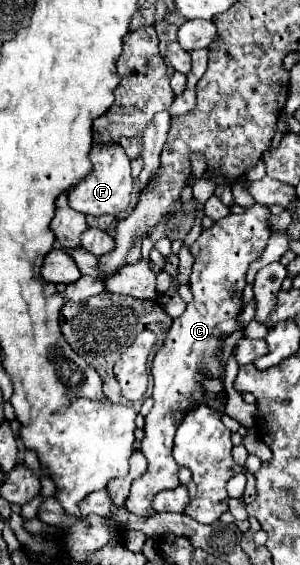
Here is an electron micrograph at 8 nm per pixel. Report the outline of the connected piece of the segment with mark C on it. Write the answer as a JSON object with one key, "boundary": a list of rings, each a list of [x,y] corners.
{"boundary":[[[255,204],[251,208],[247,208],[243,214],[229,214],[225,218],[221,218],[219,222],[215,222],[213,228],[209,230],[203,230],[201,236],[197,238],[197,242],[191,248],[193,256],[195,256],[195,264],[193,264],[193,272],[191,272],[191,290],[193,290],[193,300],[187,304],[187,310],[173,320],[171,328],[167,330],[165,334],[165,342],[163,346],[157,350],[155,354],[155,360],[153,360],[153,368],[151,368],[151,374],[153,374],[153,380],[155,380],[155,386],[153,386],[152,398],[155,400],[151,412],[145,416],[145,438],[141,440],[141,454],[147,458],[147,472],[137,478],[133,484],[131,484],[131,492],[125,500],[125,508],[137,516],[153,516],[155,510],[153,510],[153,498],[157,492],[161,490],[171,490],[171,488],[177,488],[181,482],[177,478],[177,462],[173,460],[173,436],[175,436],[175,430],[177,426],[181,424],[183,416],[187,414],[187,410],[191,410],[195,404],[203,402],[205,398],[205,388],[203,388],[203,382],[205,380],[211,380],[211,378],[223,378],[223,362],[221,362],[221,354],[223,354],[223,340],[237,332],[237,330],[243,330],[245,326],[237,322],[237,316],[241,314],[243,310],[243,288],[245,288],[245,276],[247,276],[247,268],[253,260],[257,260],[263,250],[265,250],[265,244],[267,244],[267,238],[271,234],[269,230],[269,224],[267,224],[267,218],[269,218],[269,208],[263,206],[263,204]]]}

